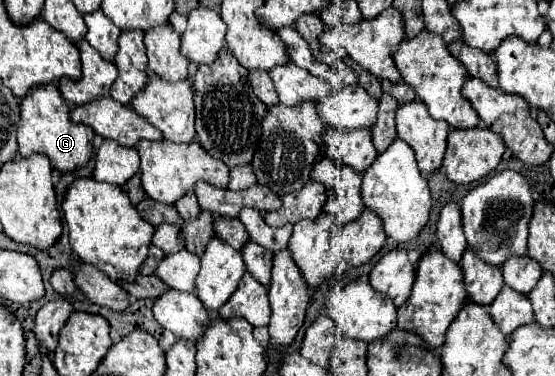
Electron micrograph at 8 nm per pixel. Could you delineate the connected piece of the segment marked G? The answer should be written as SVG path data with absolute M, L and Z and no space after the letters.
M55 83L37 85L21 99L21 119L17 125L19 155L27 157L31 153L43 153L51 159L51 165L59 171L73 171L89 161L93 149L93 129L83 123L73 123L69 119L69 107L61 99L59 87Z

